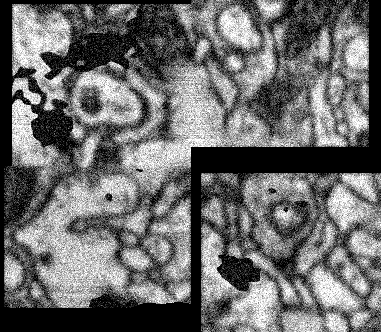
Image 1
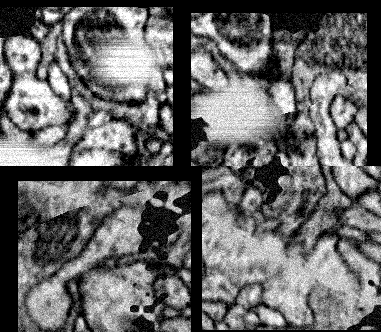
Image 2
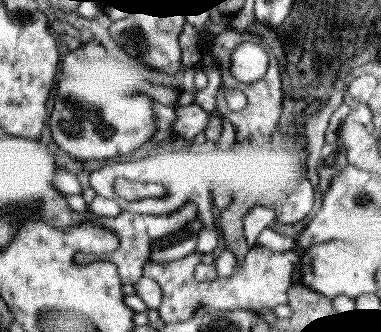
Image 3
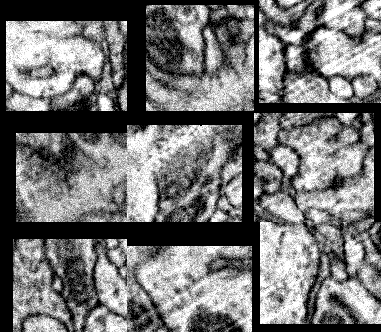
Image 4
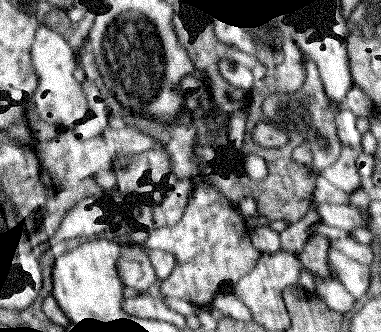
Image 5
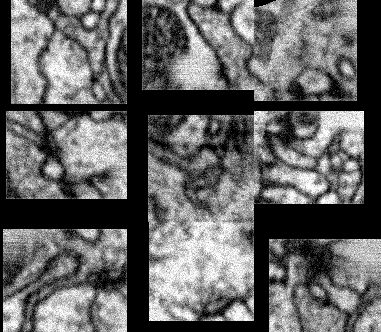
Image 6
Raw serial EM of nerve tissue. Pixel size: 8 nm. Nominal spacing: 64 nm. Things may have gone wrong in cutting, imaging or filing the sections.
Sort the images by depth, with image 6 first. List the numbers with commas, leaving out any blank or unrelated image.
6, 5, 2, 1, 4, 3

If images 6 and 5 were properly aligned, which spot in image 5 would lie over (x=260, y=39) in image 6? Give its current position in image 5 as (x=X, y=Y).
(x=277, y=36)

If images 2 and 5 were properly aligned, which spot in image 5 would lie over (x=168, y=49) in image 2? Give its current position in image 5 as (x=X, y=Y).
(x=201, y=49)

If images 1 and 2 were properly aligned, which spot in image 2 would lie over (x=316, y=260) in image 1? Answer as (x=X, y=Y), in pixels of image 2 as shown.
(x=325, y=239)

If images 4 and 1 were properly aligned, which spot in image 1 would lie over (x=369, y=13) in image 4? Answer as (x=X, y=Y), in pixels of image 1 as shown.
(x=367, y=253)

